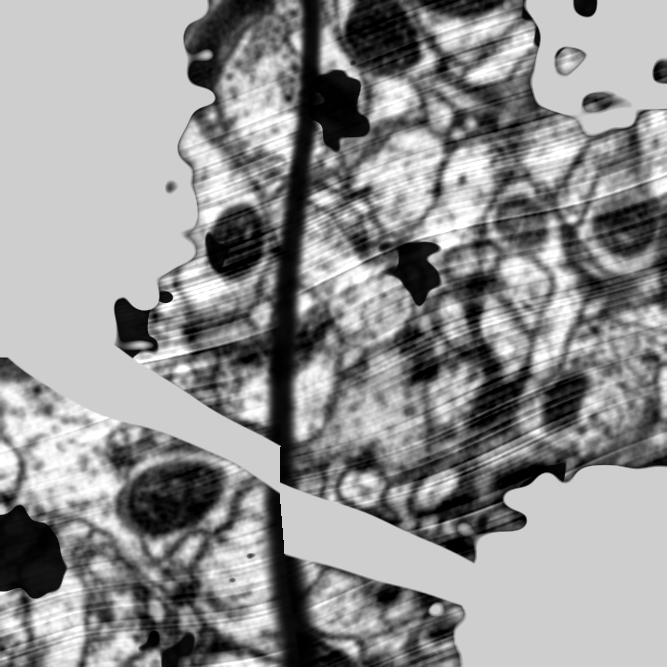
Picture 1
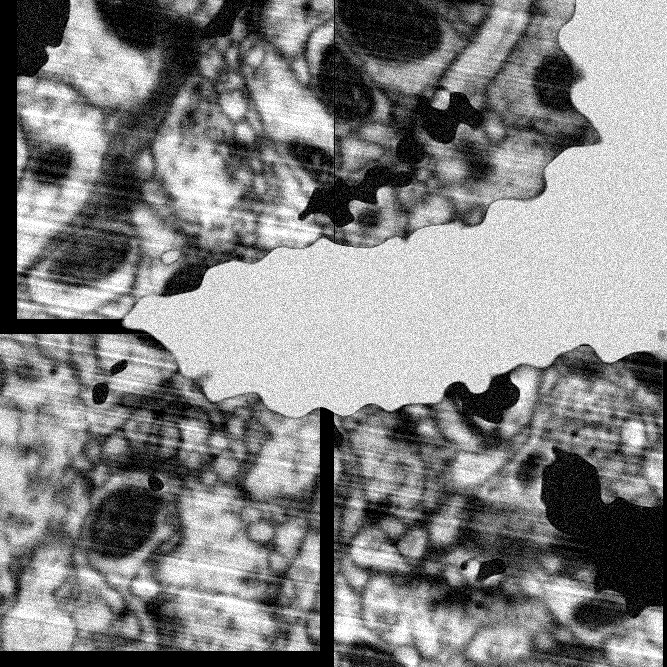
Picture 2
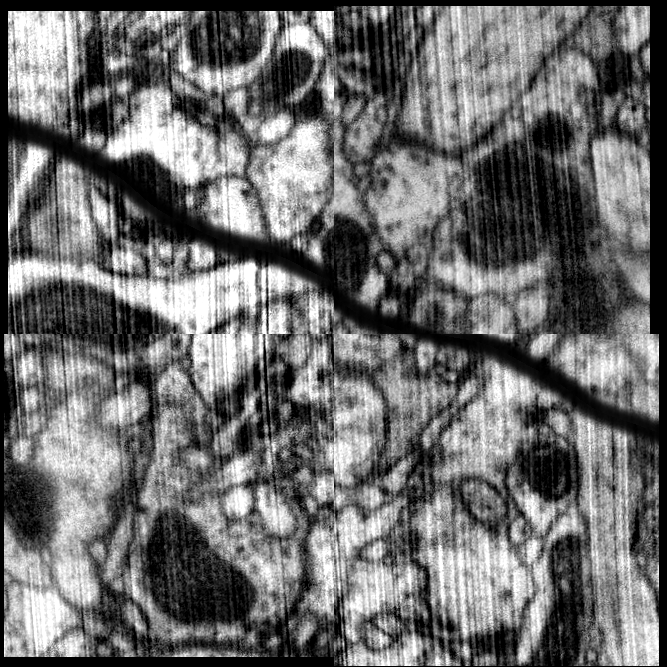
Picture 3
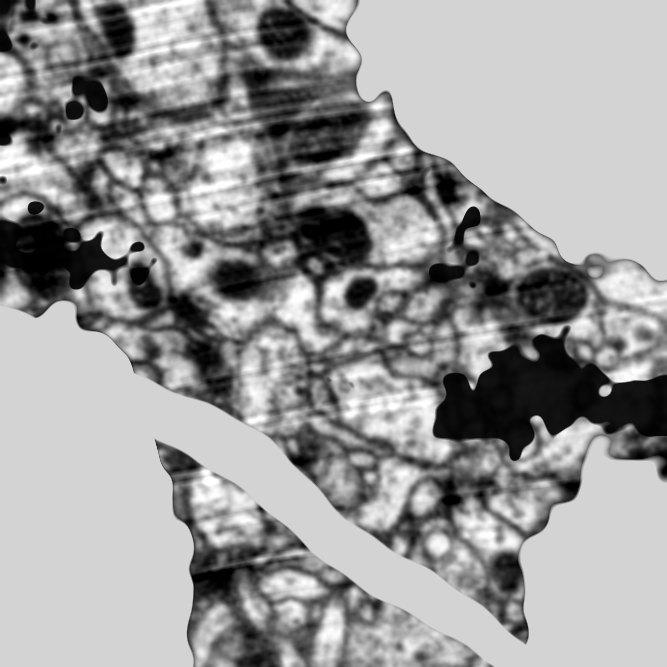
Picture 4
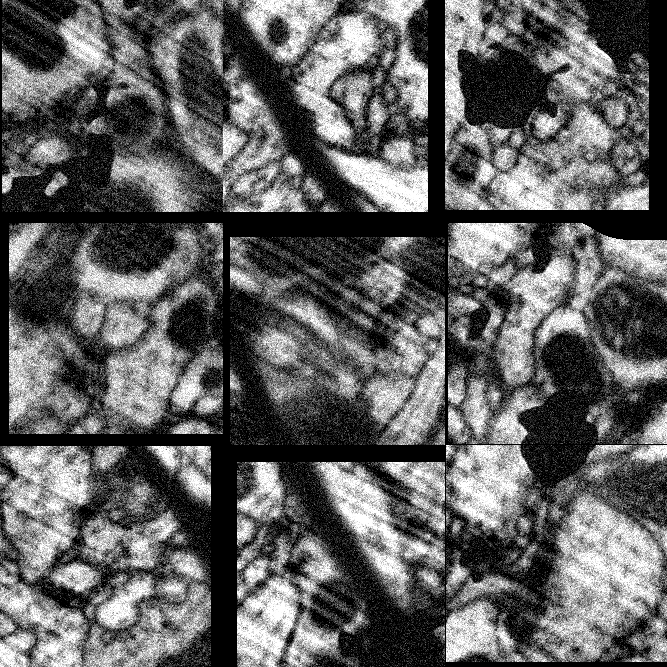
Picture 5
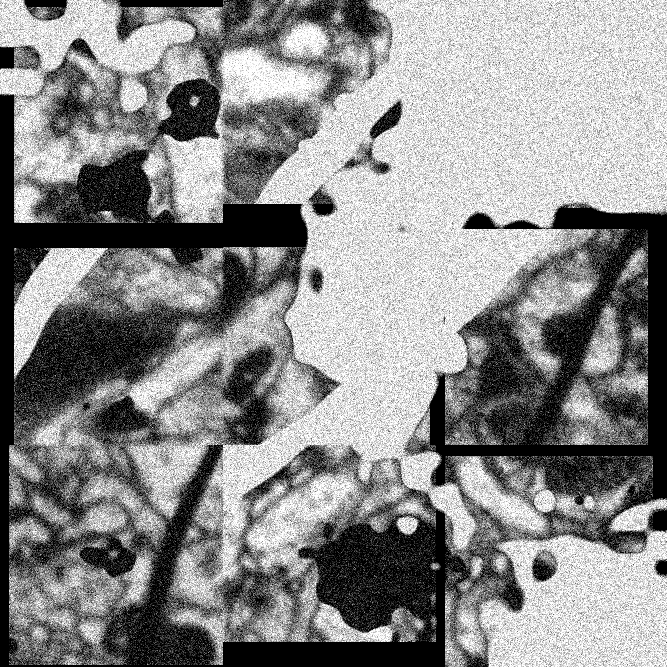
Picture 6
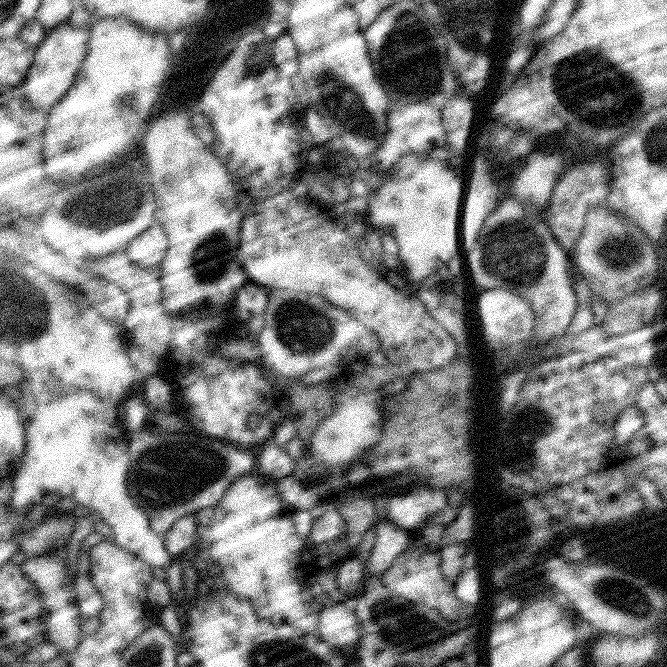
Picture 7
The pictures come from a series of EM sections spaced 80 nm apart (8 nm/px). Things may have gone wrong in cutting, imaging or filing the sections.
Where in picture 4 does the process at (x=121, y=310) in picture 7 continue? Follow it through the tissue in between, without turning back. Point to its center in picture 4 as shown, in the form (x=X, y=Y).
(x=400, y=156)

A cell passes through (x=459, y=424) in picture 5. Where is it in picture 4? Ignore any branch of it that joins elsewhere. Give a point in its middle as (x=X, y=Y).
(x=159, y=208)

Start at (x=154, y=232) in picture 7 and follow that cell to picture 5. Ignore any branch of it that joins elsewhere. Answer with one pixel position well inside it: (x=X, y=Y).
(x=125, y=324)

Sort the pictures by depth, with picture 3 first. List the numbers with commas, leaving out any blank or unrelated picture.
3, 5, 4, 6, 2, 1, 7

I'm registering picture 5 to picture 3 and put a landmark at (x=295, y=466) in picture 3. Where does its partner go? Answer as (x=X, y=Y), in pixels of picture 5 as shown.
(x=105, y=555)

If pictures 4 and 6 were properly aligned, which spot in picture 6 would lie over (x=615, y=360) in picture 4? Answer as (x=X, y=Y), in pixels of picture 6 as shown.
(x=105, y=120)

